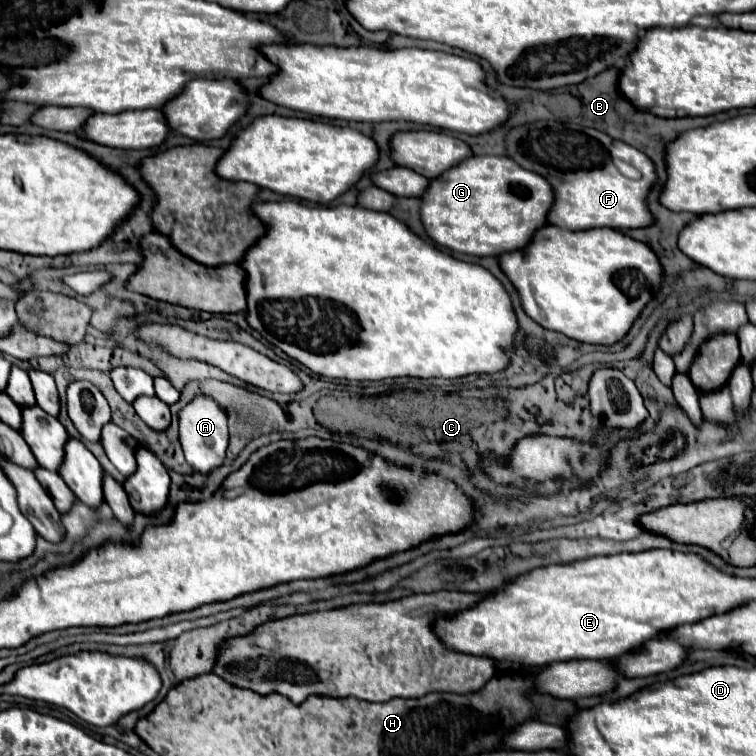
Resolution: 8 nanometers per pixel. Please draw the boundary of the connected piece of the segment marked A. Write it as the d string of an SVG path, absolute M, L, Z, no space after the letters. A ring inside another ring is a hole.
M196 395L184 409L178 411L178 425L180 445L184 449L186 461L194 467L194 471L210 473L214 467L224 463L228 447L228 415L224 413L224 407L216 403L216 399L208 395Z

